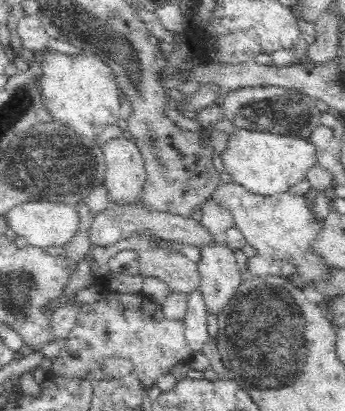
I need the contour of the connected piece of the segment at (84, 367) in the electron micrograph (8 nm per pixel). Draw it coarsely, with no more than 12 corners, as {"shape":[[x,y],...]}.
{"shape":[[94,275],[49,371],[96,382],[130,360],[145,388],[193,351],[185,323]]}

